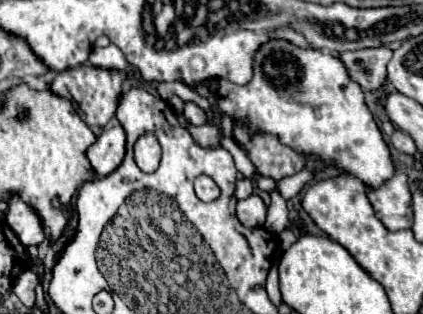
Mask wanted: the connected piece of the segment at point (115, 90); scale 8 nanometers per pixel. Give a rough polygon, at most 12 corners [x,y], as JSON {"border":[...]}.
{"border":[[86,67],[70,91],[58,73],[50,91],[72,101],[88,127],[116,113],[128,73]]}

